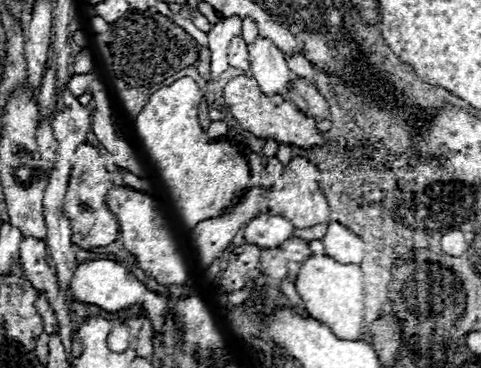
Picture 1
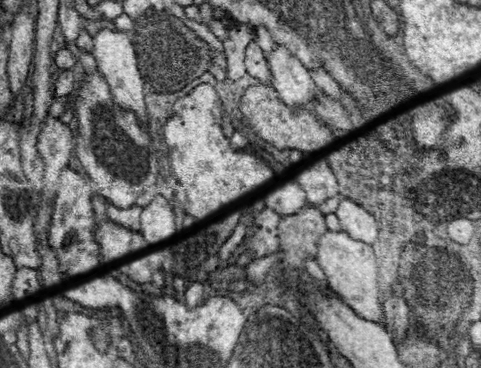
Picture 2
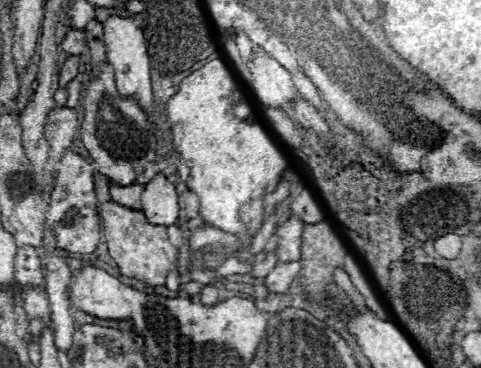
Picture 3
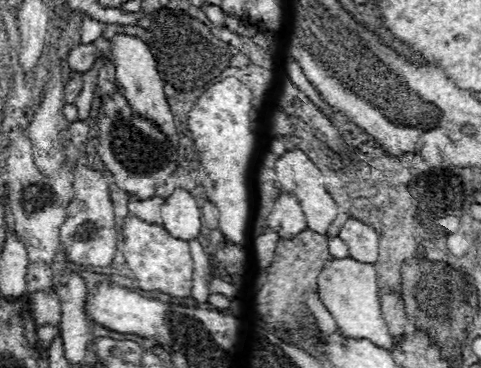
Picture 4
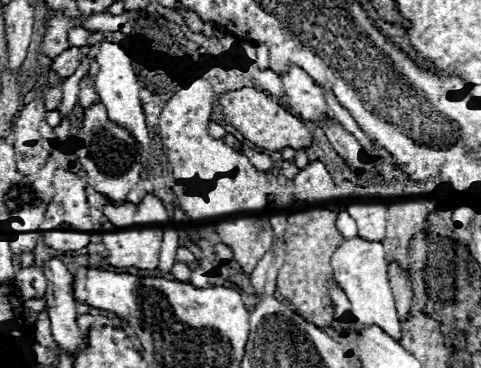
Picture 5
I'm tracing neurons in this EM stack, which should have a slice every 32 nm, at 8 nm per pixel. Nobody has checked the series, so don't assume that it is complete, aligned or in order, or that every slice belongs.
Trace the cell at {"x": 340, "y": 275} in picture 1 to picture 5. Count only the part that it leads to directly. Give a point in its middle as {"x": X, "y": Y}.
{"x": 360, "y": 268}

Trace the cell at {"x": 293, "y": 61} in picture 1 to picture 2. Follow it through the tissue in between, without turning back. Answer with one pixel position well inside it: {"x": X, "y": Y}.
{"x": 324, "y": 82}

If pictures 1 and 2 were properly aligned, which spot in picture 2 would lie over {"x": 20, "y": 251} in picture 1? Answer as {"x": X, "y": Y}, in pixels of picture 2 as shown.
{"x": 12, "y": 278}

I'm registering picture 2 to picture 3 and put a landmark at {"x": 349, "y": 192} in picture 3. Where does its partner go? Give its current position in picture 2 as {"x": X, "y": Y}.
{"x": 364, "y": 168}

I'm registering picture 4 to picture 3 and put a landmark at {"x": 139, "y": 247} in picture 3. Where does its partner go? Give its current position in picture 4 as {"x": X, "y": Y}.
{"x": 159, "y": 260}

